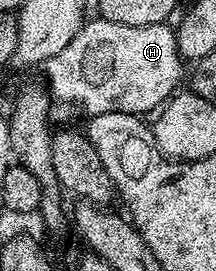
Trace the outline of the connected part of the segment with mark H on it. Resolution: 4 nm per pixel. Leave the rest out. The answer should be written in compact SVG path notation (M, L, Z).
M97 16L88 19L79 33L67 44L66 49L43 65L47 76L47 88L57 101L63 100L81 106L92 117L107 113L131 113L146 115L162 107L171 95L180 87L181 67L183 61L178 53L176 31L168 24L127 26L117 24Z

